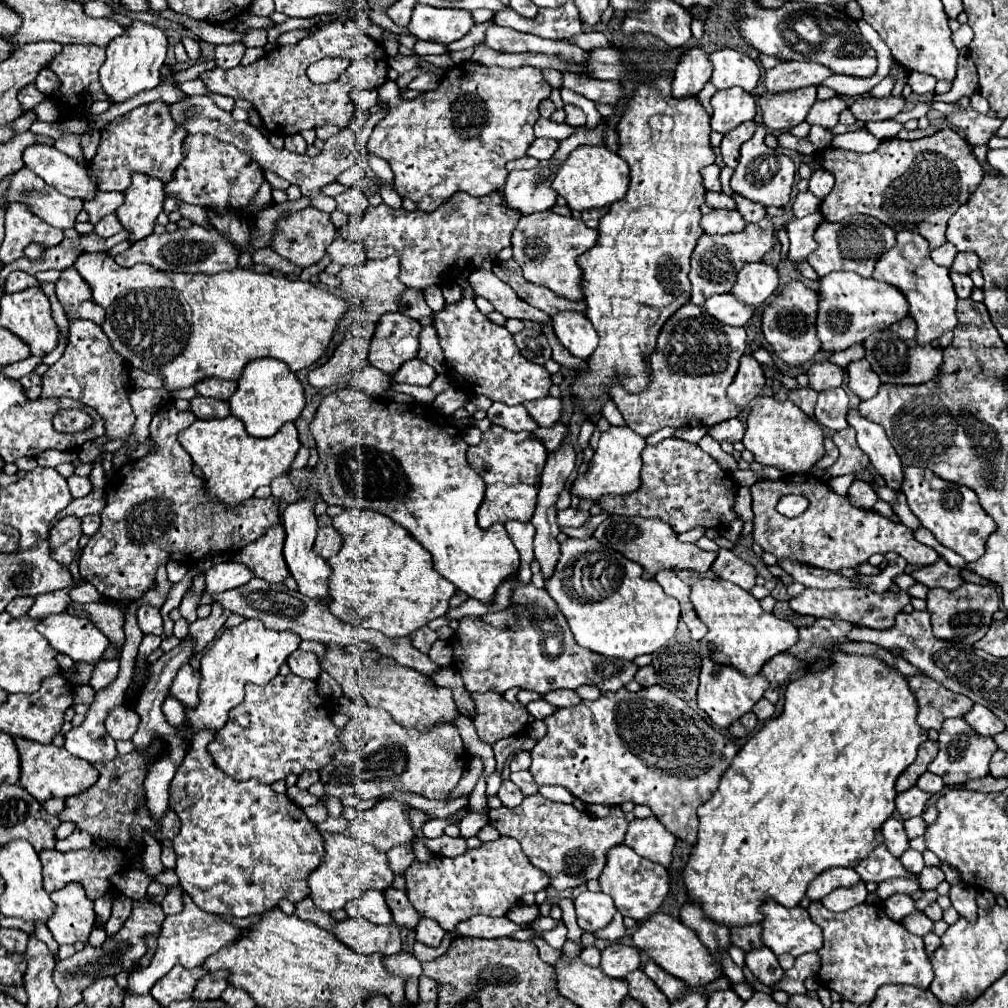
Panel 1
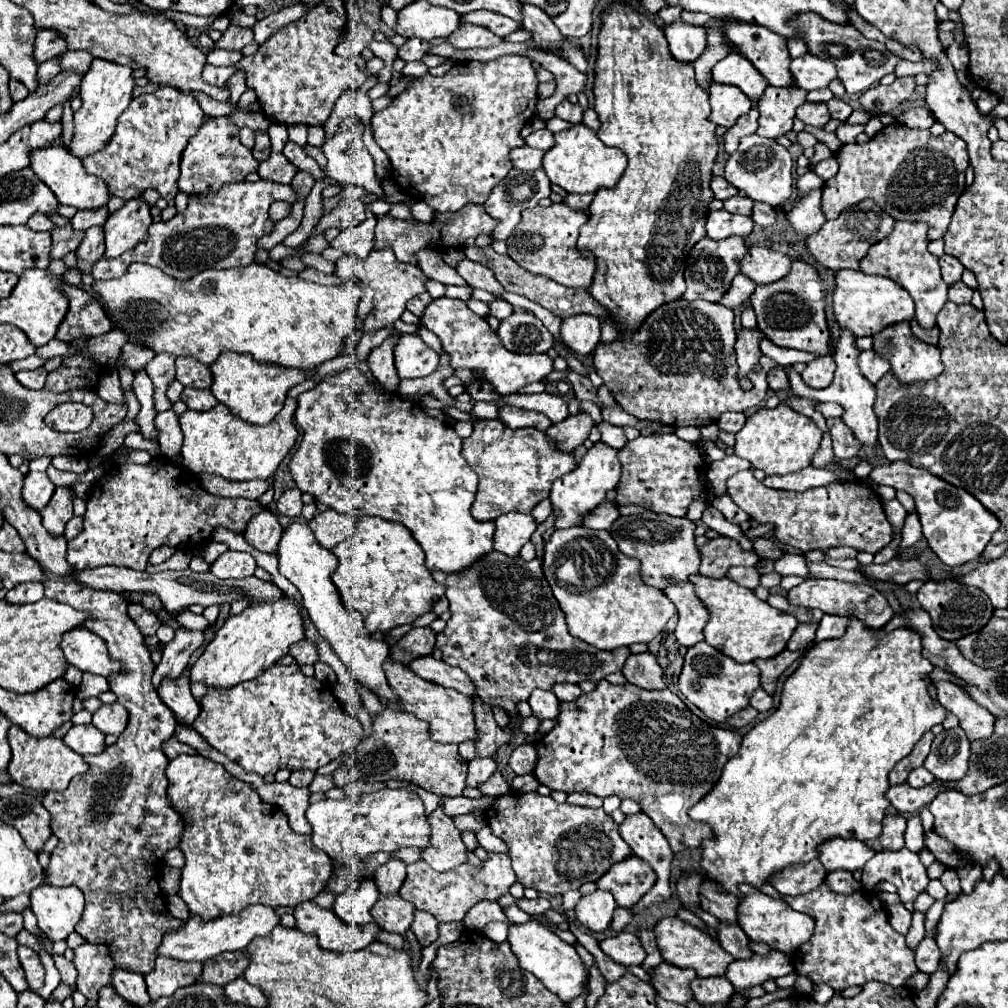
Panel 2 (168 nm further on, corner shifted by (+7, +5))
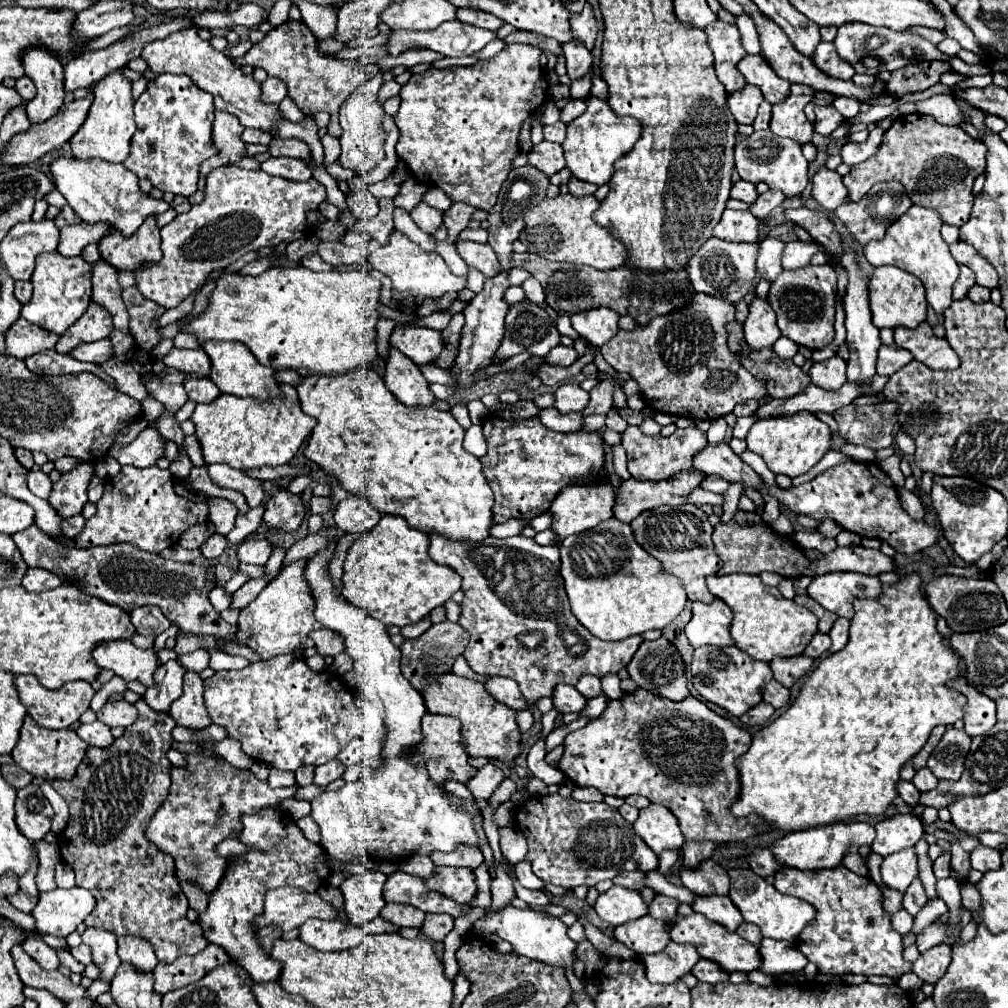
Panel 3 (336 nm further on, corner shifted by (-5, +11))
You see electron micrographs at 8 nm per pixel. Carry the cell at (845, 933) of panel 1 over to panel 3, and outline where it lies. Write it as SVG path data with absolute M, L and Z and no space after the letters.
M846 867L800 871L782 869L774 877L774 887L798 899L808 901L816 907L816 919L800 933L796 941L798 949L818 965L824 975L886 975L900 979L912 971L912 963L904 961L904 935L892 929L892 917L882 907L882 891L870 877L860 877Z

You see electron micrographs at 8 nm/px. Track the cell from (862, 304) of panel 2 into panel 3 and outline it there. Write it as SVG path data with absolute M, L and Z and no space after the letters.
M874 267L870 281L868 281L868 299L870 299L870 311L872 321L878 329L882 327L918 327L922 321L926 321L926 295L924 285L920 279L916 279L912 273L906 273L898 267Z

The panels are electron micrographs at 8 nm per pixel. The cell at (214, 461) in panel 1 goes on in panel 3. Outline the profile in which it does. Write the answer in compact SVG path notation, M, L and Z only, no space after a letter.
M280 385L284 391L282 401L258 401L242 399L236 395L220 395L208 405L196 405L192 423L196 425L196 437L202 449L206 465L226 463L234 469L260 469L264 465L278 467L286 465L310 435L316 419L306 415L300 407L300 399L294 387Z

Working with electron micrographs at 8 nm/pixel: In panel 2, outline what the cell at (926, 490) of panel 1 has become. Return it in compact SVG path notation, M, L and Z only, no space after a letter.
M894 461L888 467L874 467L870 479L876 481L878 485L890 485L894 489L902 489L914 497L916 511L922 523L922 533L928 539L932 551L948 567L958 567L980 557L984 547L990 543L992 533L1000 525L1000 521L968 491L934 477L926 469L912 467L906 461Z

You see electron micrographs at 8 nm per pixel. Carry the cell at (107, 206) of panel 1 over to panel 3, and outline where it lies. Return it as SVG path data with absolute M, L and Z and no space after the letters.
M78 223L68 225L60 231L60 247L58 251L66 257L76 257L88 243L98 243L106 235L108 223Z

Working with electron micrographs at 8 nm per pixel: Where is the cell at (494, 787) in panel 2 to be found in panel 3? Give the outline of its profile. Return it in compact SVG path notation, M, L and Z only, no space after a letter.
M488 763L482 769L478 769L474 779L468 781L468 787L470 787L474 799L490 799L490 795L496 791L496 787L504 779L506 779L504 769L498 763Z

